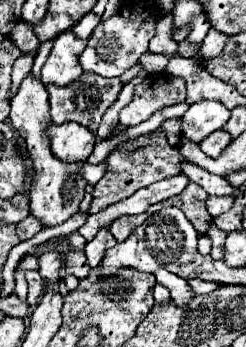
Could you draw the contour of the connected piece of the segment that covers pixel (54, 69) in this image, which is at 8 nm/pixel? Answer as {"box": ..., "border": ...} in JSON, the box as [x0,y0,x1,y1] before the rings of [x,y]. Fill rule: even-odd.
{"box":[42,30,88,86],"border":[[[72,30],[62,32],[52,46],[52,52],[42,66],[42,84],[56,84],[56,86],[66,86],[80,78],[82,68],[78,64],[78,56],[86,48],[88,40],[80,40],[72,34]]]}

